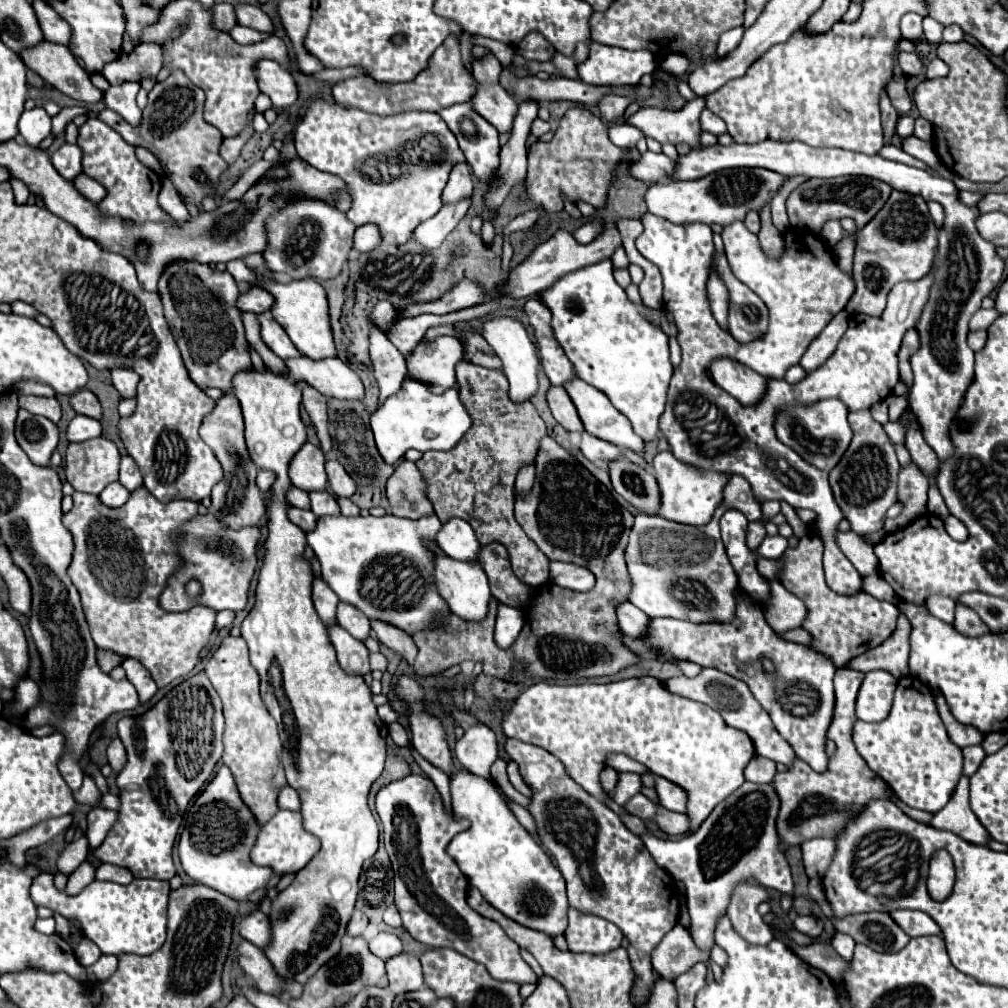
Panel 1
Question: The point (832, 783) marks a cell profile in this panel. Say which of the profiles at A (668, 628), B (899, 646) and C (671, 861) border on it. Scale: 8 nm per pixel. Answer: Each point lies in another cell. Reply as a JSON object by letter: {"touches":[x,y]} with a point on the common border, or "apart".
{"A":{"touches":[834,703]},"B":{"touches":[856,669]},"C":{"touches":[778,813]}}

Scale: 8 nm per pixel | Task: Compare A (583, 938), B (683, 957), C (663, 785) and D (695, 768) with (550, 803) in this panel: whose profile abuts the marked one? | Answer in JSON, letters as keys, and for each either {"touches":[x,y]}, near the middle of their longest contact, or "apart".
{"A":{"touches":[600,917]},"B":{"touches":[654,948]},"C":"apart","D":{"touches":[562,765]}}

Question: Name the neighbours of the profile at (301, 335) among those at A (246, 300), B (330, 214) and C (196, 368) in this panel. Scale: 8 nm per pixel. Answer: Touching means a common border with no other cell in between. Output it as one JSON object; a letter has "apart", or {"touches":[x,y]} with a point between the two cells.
{"A":{"touches":[266,291]},"B":{"touches":[304,278]},"C":{"touches":[233,278]}}

